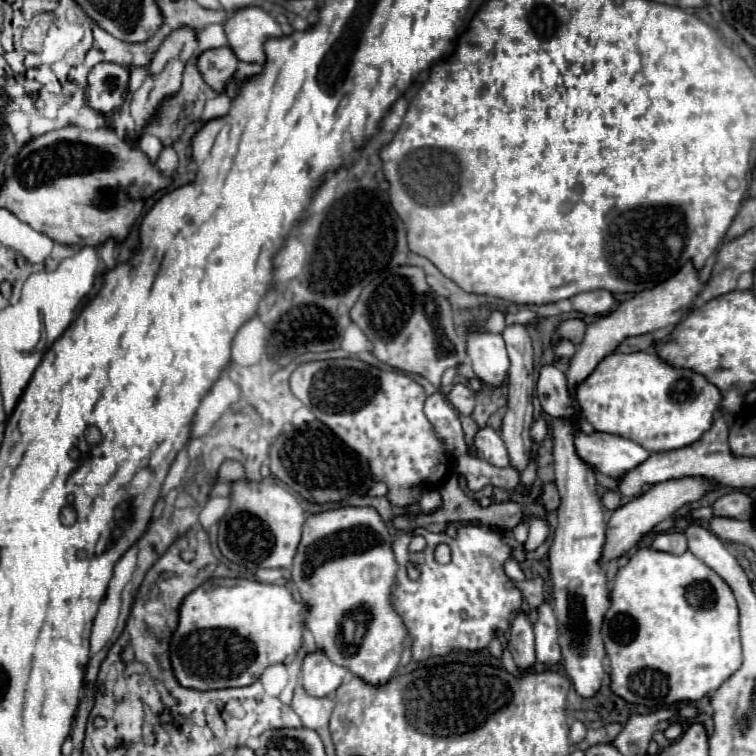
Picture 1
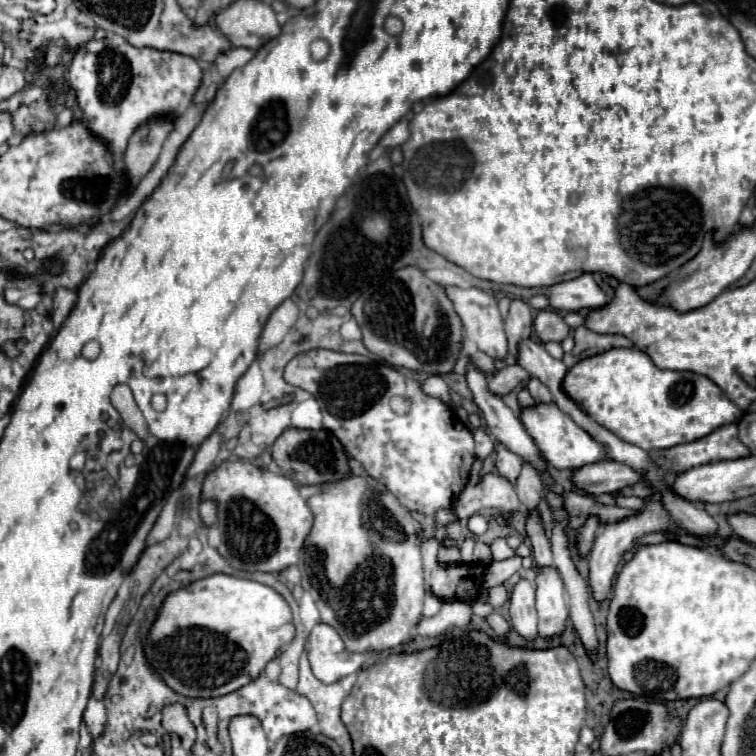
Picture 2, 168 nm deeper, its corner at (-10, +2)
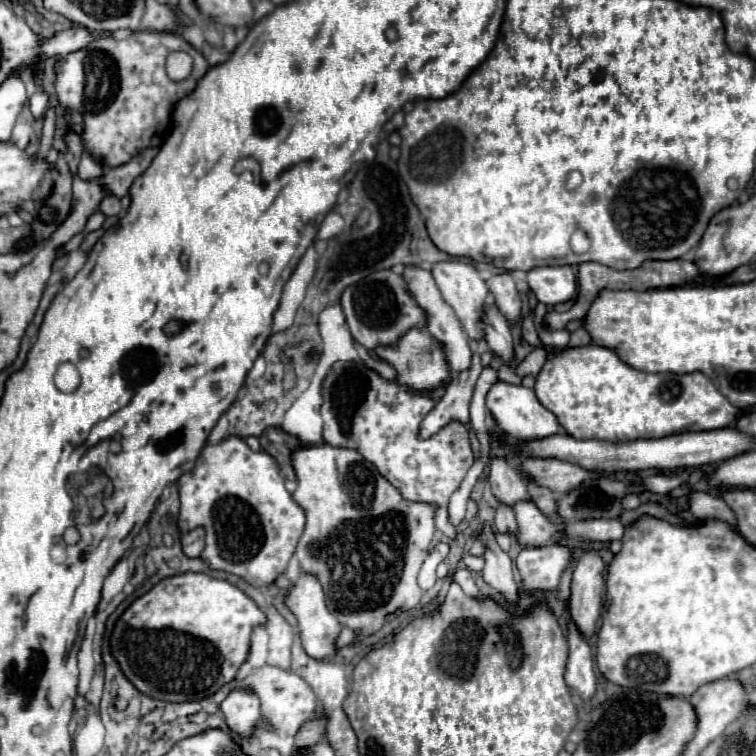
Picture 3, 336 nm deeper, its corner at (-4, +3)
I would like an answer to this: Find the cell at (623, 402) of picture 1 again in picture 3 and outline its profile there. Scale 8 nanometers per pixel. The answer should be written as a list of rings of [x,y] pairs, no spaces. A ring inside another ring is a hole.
[[[590,344],[586,348],[572,348],[562,354],[550,356],[536,380],[538,400],[550,408],[572,436],[596,438],[606,442],[630,442],[640,438],[664,438],[678,432],[696,432],[696,430],[718,430],[732,426],[738,418],[738,408],[734,408],[726,396],[702,374],[648,374],[634,370],[620,356],[604,346]]]

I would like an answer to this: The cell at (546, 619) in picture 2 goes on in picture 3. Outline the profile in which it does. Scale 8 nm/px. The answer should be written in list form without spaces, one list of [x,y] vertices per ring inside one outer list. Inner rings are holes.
[[[550,544],[546,548],[522,548],[516,558],[516,568],[522,576],[522,586],[528,592],[558,590],[560,574],[570,562],[570,548]]]

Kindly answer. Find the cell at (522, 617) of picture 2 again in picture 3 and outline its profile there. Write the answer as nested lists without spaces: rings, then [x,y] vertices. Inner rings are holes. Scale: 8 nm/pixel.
[[[486,528],[482,534],[478,534],[478,538],[482,538],[486,542],[486,552],[484,552],[484,558],[486,558],[486,564],[484,564],[484,570],[482,570],[482,576],[484,580],[500,592],[500,596],[504,598],[506,604],[518,604],[520,602],[520,588],[518,588],[518,582],[514,580],[514,562],[512,558],[502,552],[494,540],[494,534]]]

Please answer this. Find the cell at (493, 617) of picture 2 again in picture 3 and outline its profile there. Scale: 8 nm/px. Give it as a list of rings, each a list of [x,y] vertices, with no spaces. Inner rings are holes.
[[[468,568],[456,570],[456,572],[452,574],[452,580],[456,580],[470,598],[478,598],[478,596],[480,596],[480,590],[478,590],[478,586],[476,586],[476,582],[474,582],[474,578],[472,578],[472,572],[470,572]]]

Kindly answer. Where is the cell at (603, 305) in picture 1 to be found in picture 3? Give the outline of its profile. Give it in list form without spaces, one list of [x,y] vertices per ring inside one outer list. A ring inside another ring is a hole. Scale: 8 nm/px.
[[[570,266],[534,268],[528,272],[528,284],[538,302],[546,306],[564,304],[578,294],[578,278]]]

